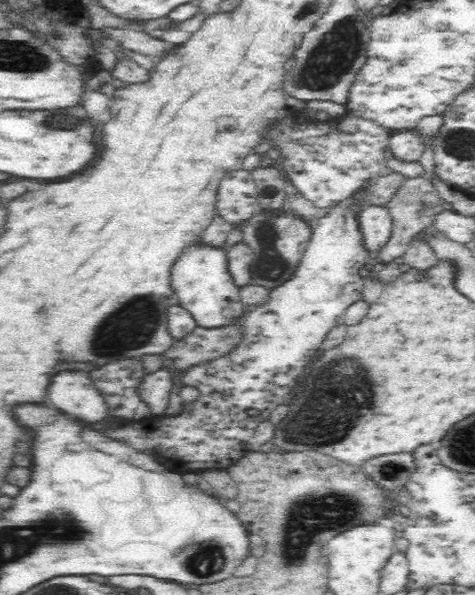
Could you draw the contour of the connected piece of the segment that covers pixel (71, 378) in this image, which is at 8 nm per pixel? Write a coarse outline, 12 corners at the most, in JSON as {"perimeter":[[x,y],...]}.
{"perimeter":[[81,372],[49,386],[49,404],[63,416],[101,422],[109,405]]}

